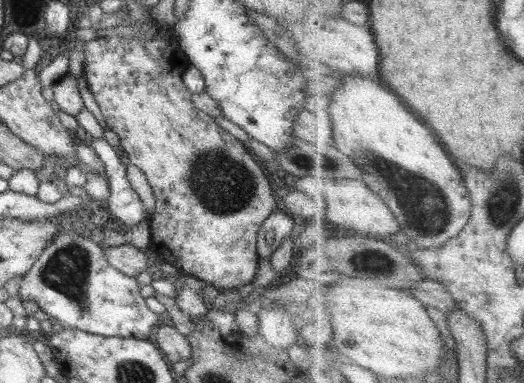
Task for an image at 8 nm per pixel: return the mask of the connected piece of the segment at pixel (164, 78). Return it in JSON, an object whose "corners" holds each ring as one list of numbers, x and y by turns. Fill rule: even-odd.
{"corners":[[146,16,138,20,136,26,142,35,126,38,124,36,104,36,96,37,84,44,84,69,83,77,86,79,88,90,96,100,100,112,106,121,106,128,116,132,120,138,120,146,128,154,129,162,135,164,147,177,150,186,153,188,154,197,156,197,156,208,150,216,150,230,152,230,151,249,155,251,164,262,176,267,178,271,184,274,190,274,198,280,202,280,207,285,212,285,220,290,240,289,245,285,251,284,258,272,259,256,257,253,257,235,265,222,275,211,277,211,278,202,274,197,274,190,270,187,270,182,264,174,260,164,252,158,245,143,236,139,231,133,222,129,213,116,202,112,194,106,192,102,193,92,184,85,182,81,182,72,190,66,190,59,180,51,178,39,172,28,165,29,158,27,154,19]]}

